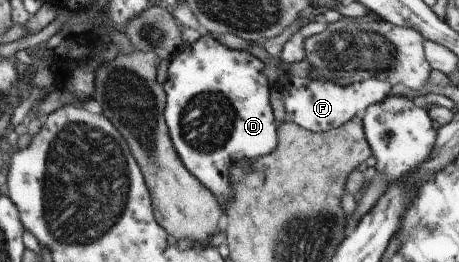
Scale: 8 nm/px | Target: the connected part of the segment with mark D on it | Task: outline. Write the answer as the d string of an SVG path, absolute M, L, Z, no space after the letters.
M212 32L202 35L193 43L185 44L170 60L168 66L168 77L163 83L167 94L166 108L164 109L165 121L171 136L177 156L184 163L184 166L196 177L208 190L215 194L218 202L223 208L223 212L228 209L228 204L234 200L235 192L232 192L232 182L230 180L230 168L232 162L240 160L254 160L264 155L269 155L277 147L278 122L274 119L272 104L270 103L270 89L268 76L266 75L266 66L260 59L252 55L248 50L232 49L218 41L218 38Z

